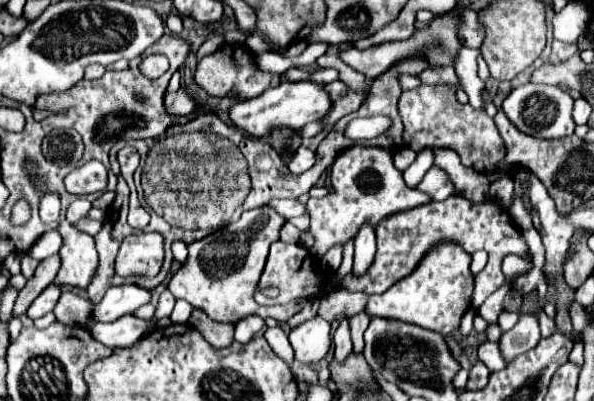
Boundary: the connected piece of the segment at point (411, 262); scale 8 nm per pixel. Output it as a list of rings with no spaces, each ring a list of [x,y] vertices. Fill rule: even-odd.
[[[452,195],[446,201],[440,203],[434,201],[430,205],[422,205],[422,209],[412,209],[410,213],[398,213],[398,217],[382,221],[382,225],[378,225],[376,229],[376,237],[378,237],[378,251],[374,265],[370,267],[370,273],[366,273],[366,277],[348,275],[340,283],[340,287],[348,291],[364,291],[368,295],[384,293],[396,281],[408,277],[424,259],[424,255],[430,253],[430,249],[434,249],[440,243],[456,243],[466,253],[474,253],[478,249],[484,249],[488,253],[488,262],[478,274],[478,283],[474,285],[474,309],[478,309],[488,295],[492,295],[498,287],[506,283],[506,277],[502,273],[502,259],[506,255],[518,255],[528,263],[532,261],[524,235],[510,217],[508,209],[490,199],[476,205],[462,195]]]

